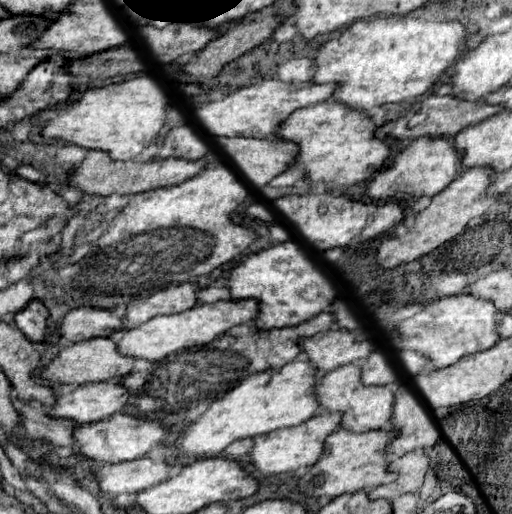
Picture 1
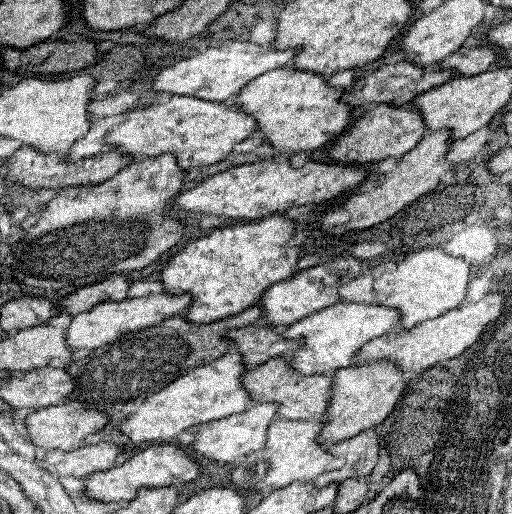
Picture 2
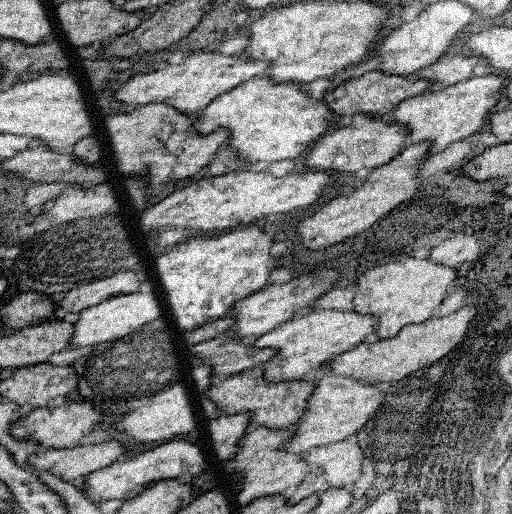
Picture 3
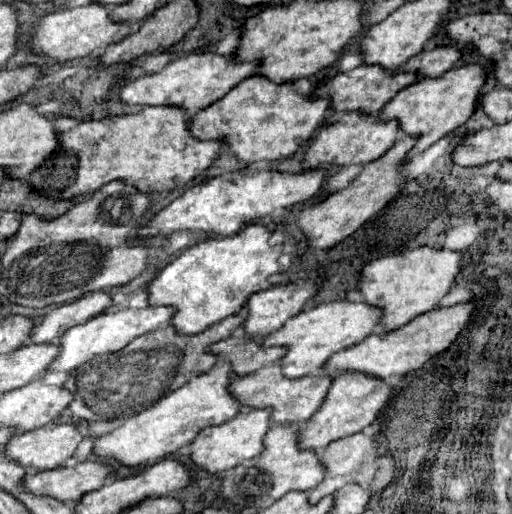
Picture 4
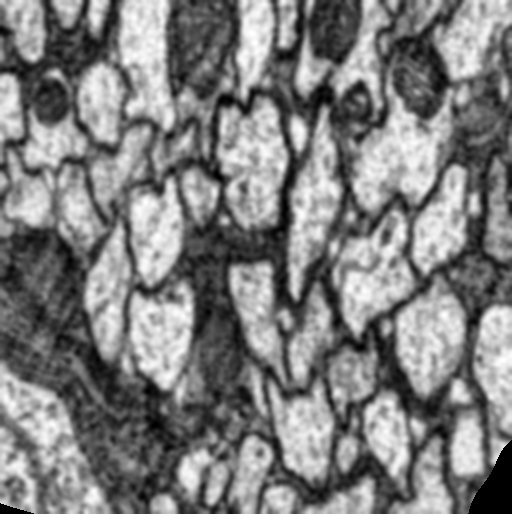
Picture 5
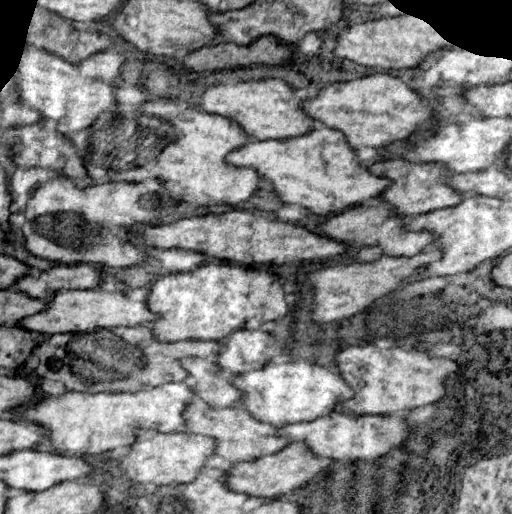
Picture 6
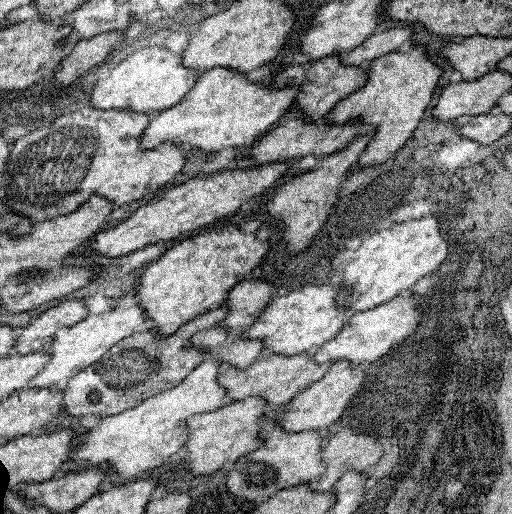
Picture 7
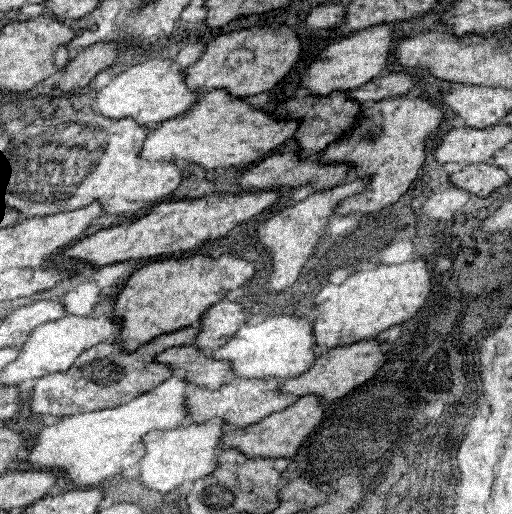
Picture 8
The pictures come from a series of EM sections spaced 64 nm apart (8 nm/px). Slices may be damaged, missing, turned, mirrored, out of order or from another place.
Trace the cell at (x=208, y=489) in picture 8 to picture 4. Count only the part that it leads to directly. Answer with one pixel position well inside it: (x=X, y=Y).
(x=284, y=467)

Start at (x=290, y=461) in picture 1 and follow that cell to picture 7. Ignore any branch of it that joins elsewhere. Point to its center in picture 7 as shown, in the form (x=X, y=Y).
(x=230, y=434)

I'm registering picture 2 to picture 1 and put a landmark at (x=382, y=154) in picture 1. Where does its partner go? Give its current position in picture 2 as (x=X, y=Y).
(x=357, y=113)

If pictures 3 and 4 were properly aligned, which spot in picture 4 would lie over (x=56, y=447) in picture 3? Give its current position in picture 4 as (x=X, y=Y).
(x=63, y=464)

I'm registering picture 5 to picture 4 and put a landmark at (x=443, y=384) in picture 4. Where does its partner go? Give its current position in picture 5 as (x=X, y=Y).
(x=54, y=329)

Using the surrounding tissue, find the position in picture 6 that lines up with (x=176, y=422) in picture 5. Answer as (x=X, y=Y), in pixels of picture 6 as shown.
(x=494, y=355)

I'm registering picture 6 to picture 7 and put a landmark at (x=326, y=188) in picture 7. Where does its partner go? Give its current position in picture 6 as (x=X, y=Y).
(x=356, y=286)

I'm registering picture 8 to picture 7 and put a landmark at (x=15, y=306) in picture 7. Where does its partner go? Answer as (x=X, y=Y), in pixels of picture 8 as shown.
(x=5, y=293)

